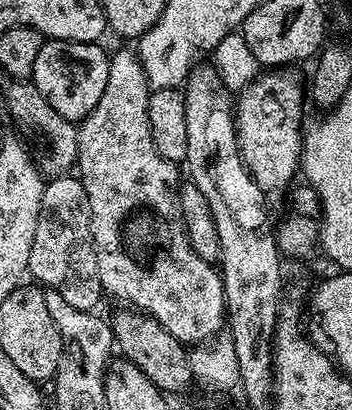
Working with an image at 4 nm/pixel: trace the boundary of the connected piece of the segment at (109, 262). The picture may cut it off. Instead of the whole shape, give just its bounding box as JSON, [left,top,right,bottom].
[76,51,226,345]

